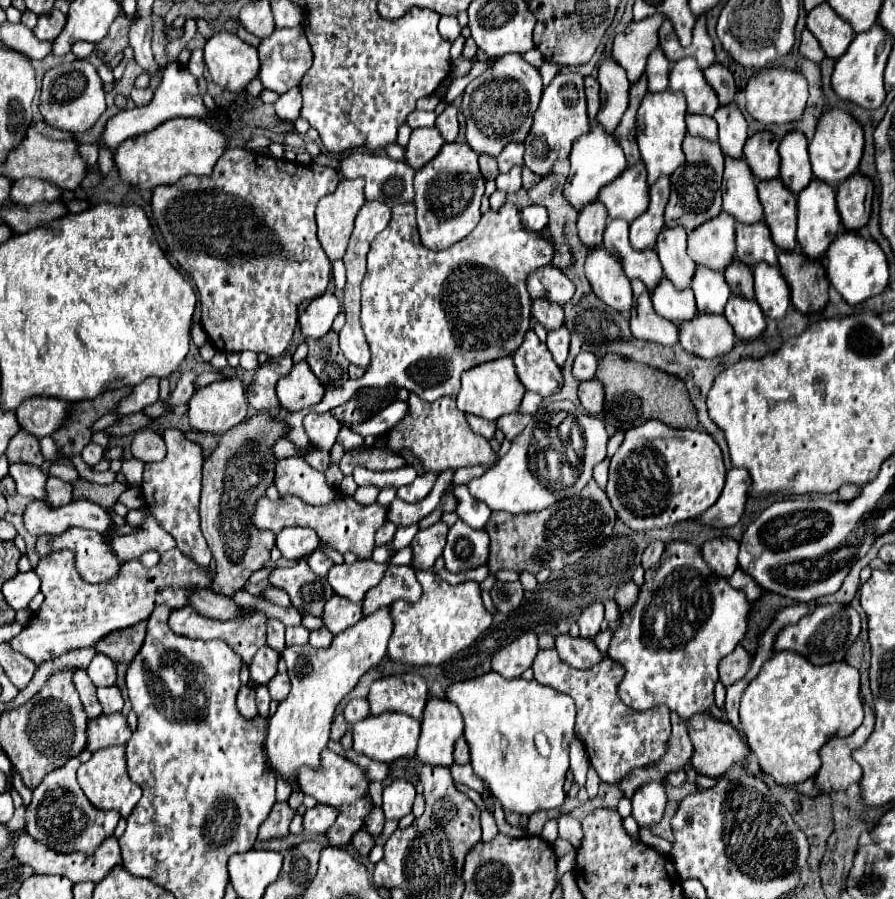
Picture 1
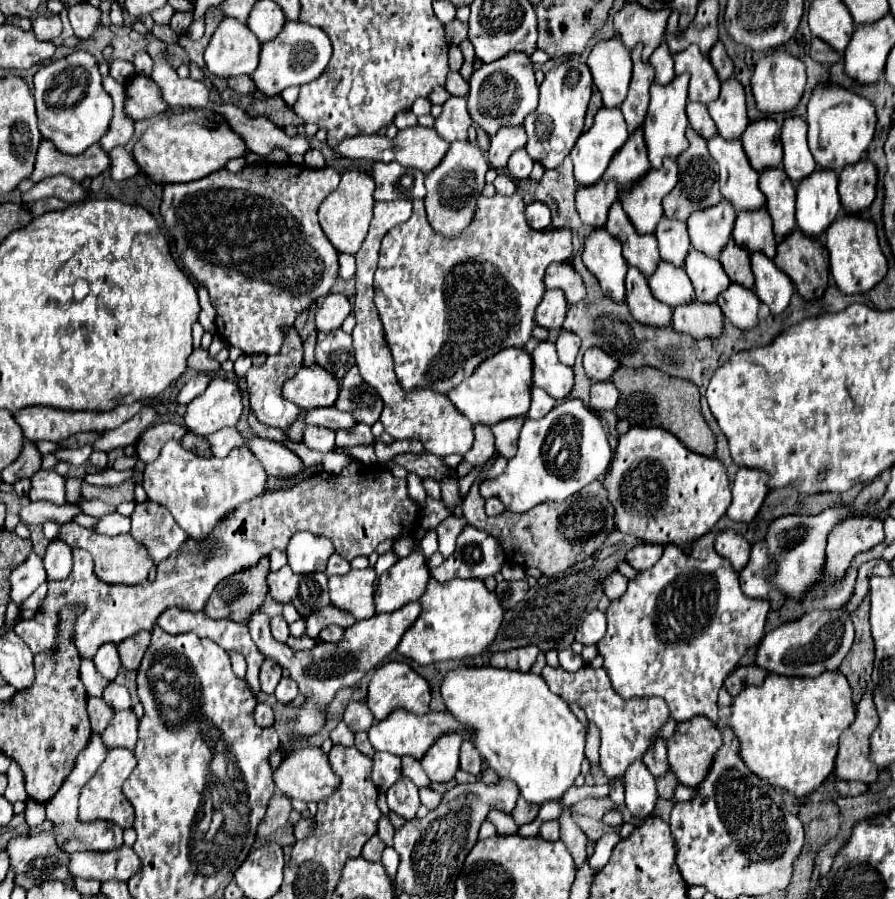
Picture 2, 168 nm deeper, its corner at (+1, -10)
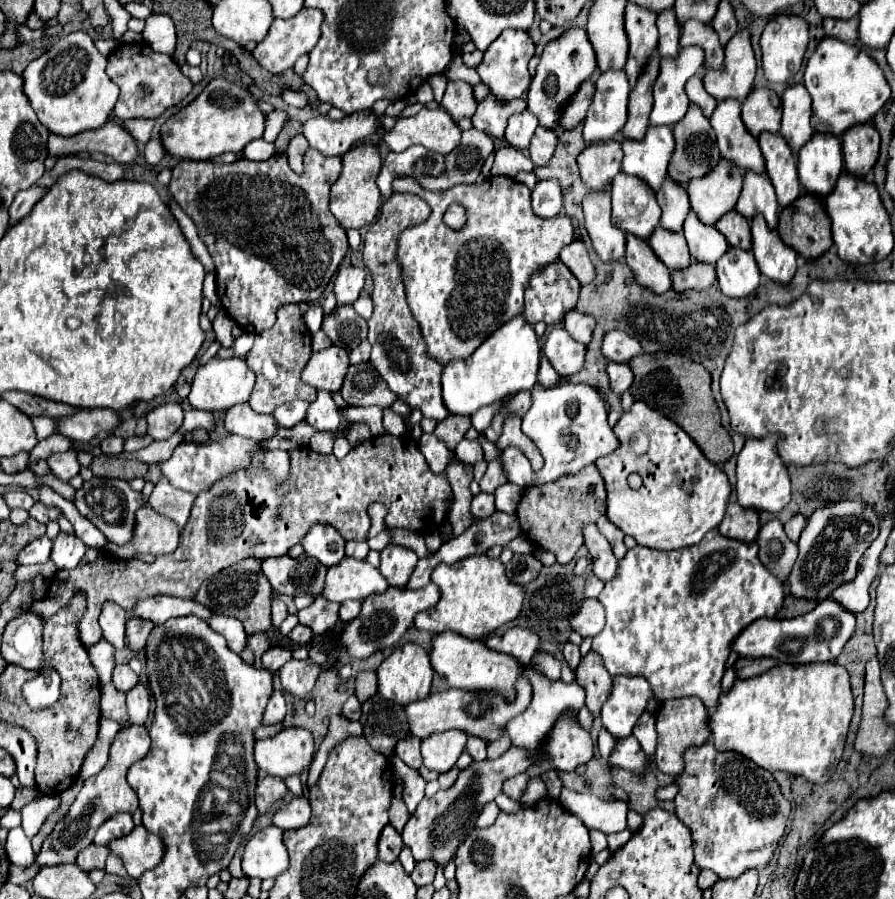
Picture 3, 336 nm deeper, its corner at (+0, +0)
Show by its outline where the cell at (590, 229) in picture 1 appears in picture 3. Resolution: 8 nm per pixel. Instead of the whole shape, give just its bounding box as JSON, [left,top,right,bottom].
[578,139,622,191]

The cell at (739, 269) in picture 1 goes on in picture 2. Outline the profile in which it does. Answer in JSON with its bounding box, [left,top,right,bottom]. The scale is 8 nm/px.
[719,239,753,289]

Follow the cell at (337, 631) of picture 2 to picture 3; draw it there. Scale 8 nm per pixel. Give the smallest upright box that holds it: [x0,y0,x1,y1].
[340,601,362,623]

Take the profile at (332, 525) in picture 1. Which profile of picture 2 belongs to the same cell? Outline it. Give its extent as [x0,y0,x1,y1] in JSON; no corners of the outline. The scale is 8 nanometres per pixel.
[13,471,419,659]

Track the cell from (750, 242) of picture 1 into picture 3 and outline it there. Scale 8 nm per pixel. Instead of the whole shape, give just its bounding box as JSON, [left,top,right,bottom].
[736,173,778,229]

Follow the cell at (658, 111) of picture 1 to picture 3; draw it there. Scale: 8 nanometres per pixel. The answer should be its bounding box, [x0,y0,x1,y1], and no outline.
[650,45,704,127]

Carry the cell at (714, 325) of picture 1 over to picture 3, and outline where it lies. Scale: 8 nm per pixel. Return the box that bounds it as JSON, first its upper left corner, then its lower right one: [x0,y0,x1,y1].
[672,261,716,293]

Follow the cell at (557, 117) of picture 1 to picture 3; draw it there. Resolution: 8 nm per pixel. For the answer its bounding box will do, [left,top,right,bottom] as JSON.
[528,27,596,129]

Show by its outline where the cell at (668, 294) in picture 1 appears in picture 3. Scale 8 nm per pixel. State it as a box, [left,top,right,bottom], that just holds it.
[648,225,692,271]

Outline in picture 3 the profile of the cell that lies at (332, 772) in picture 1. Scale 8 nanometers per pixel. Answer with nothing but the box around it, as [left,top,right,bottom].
[254,727,314,779]

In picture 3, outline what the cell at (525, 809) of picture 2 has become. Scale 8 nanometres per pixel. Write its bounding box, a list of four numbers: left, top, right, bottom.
[502,773,530,799]

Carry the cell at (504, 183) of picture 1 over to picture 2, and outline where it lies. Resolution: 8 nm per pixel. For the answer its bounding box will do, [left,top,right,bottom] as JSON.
[507,149,533,181]

